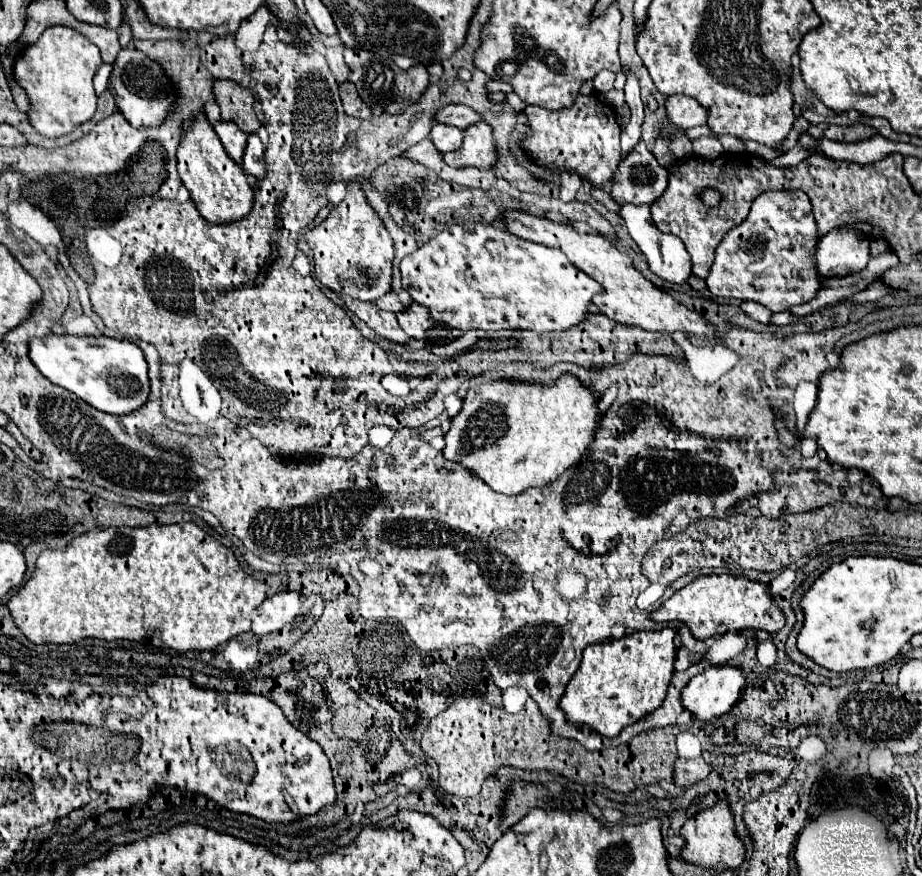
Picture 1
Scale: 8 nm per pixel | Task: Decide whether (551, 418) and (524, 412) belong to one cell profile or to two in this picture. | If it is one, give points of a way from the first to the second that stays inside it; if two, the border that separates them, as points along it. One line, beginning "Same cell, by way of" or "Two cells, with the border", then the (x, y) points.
Same cell, by way of (538, 418)

